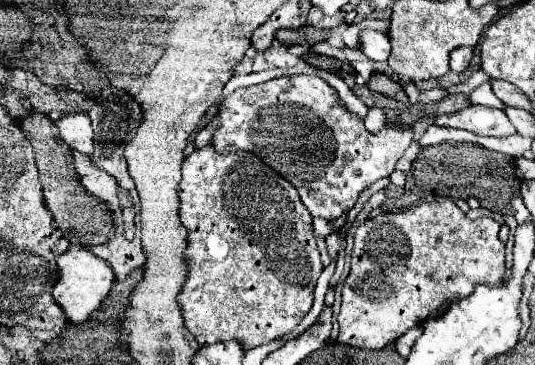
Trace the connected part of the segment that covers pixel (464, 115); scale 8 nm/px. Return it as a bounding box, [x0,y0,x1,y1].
[433,106,515,138]

